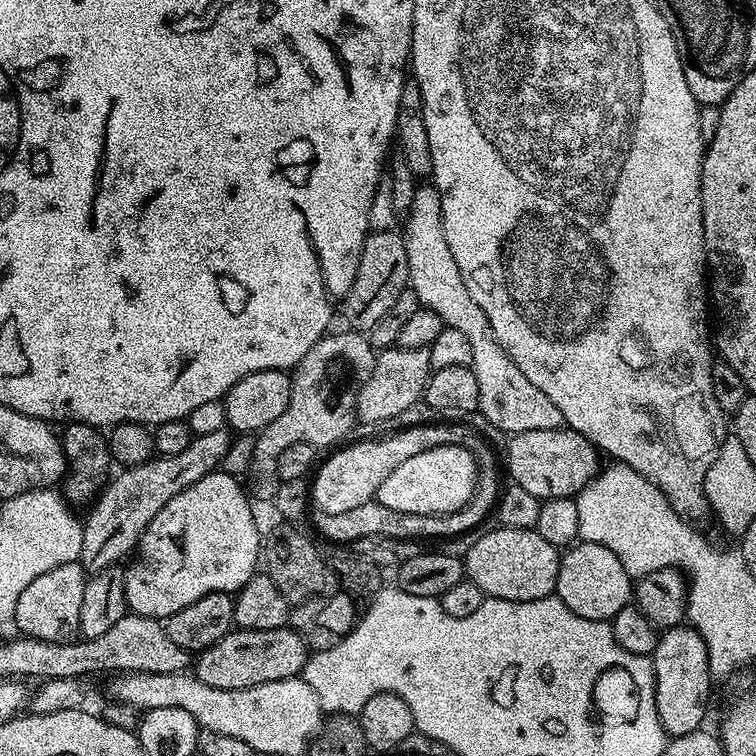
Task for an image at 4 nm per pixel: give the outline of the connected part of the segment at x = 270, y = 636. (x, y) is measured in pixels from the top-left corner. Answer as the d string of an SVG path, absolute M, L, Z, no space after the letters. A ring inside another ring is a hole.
M290 626L275 628L274 630L250 630L242 628L225 634L221 640L214 642L214 646L199 653L194 660L194 674L206 686L214 686L218 690L246 690L250 686L262 686L266 682L289 681L299 677L308 661L310 649L296 631Z

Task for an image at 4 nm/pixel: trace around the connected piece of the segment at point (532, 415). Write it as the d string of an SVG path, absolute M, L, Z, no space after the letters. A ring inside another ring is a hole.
M417 187L414 202L402 224L402 235L408 259L408 279L410 287L415 290L423 307L434 310L438 318L442 318L445 326L466 334L470 342L470 365L474 378L478 378L478 409L496 428L507 434L525 432L526 430L554 430L564 424L562 414L522 370L502 350L502 346L494 338L494 330L490 330L490 318L482 314L482 306L470 298L466 290L466 282L462 282L462 273L454 262L454 254L450 254L450 246L446 246L446 238L442 230L442 206L440 196L435 187Z

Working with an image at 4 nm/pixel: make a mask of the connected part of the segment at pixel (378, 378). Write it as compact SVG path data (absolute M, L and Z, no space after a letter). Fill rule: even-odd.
M393 346L376 352L376 365L370 378L356 395L356 414L361 421L382 426L386 418L395 418L402 410L424 399L424 388L433 374L427 348Z

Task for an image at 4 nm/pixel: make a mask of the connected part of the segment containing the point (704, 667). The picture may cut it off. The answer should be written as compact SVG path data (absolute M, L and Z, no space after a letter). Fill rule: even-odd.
M691 626L669 628L659 633L650 657L656 679L656 709L669 737L701 731L714 677L708 668L708 651L702 634Z

